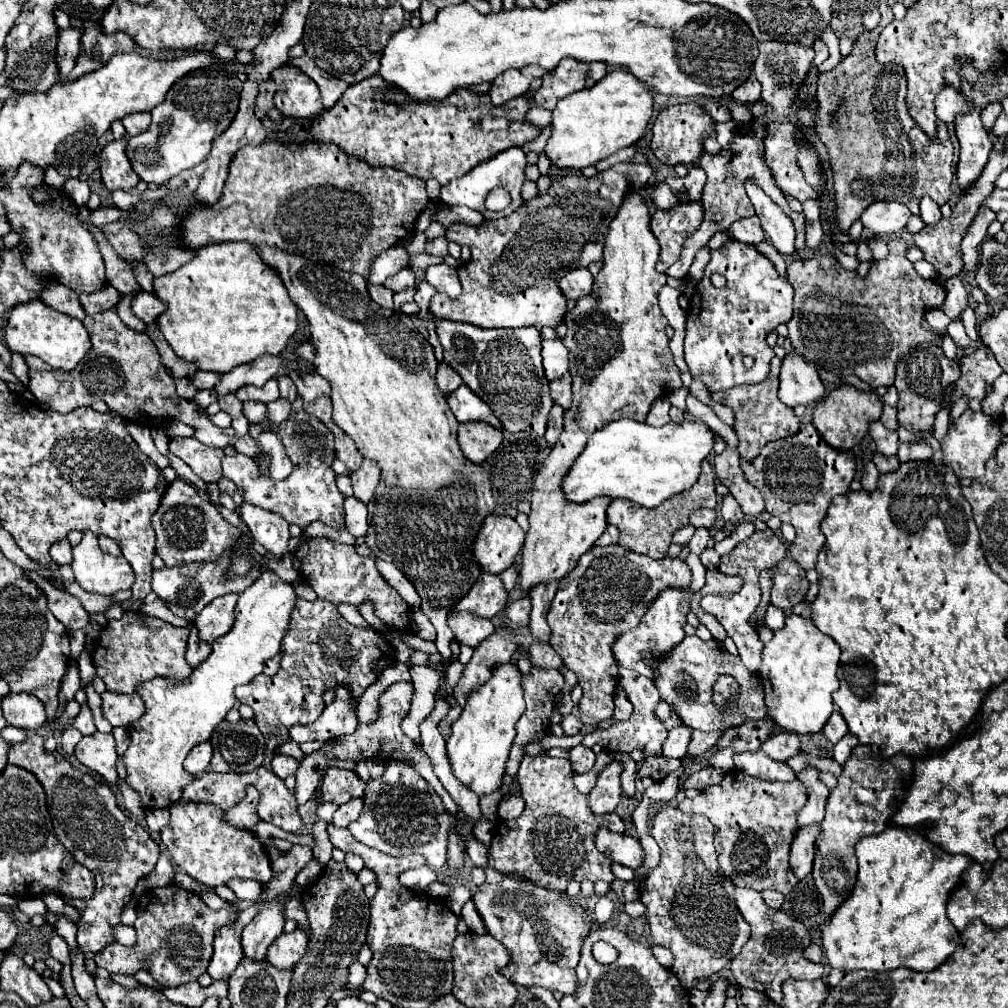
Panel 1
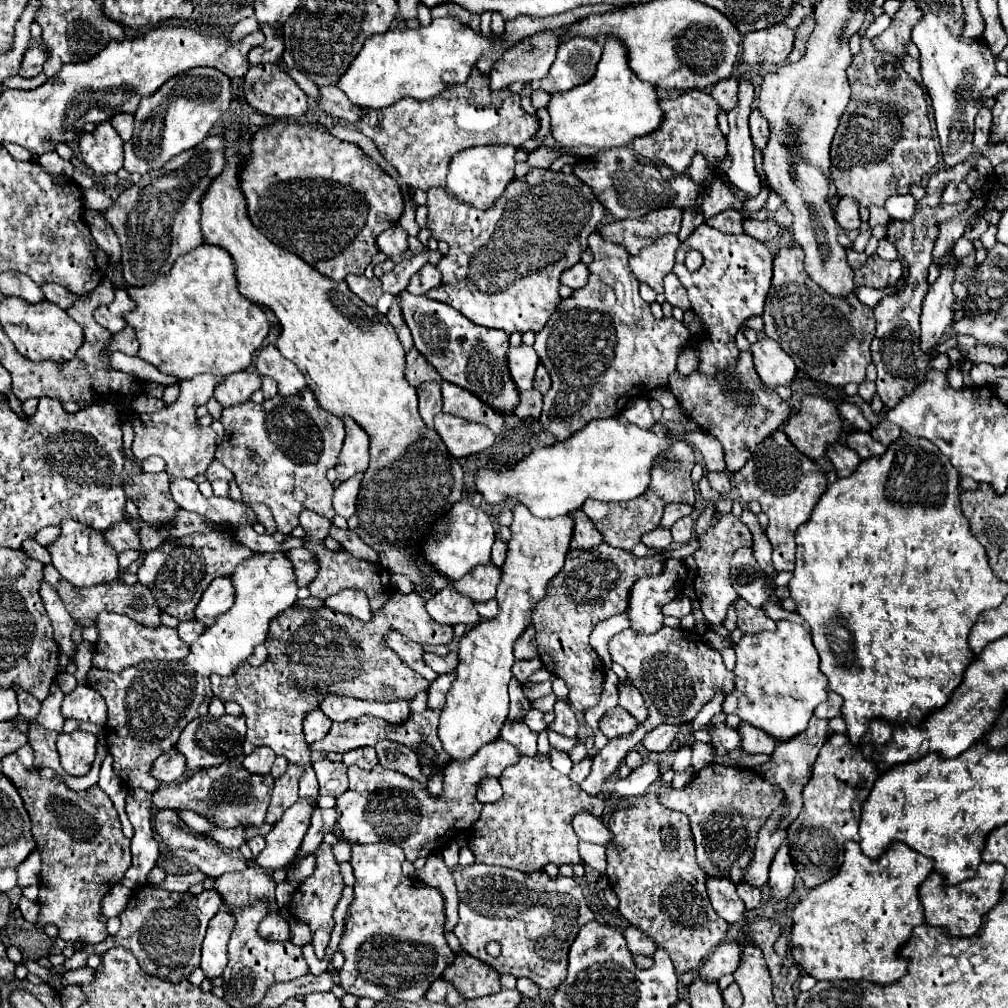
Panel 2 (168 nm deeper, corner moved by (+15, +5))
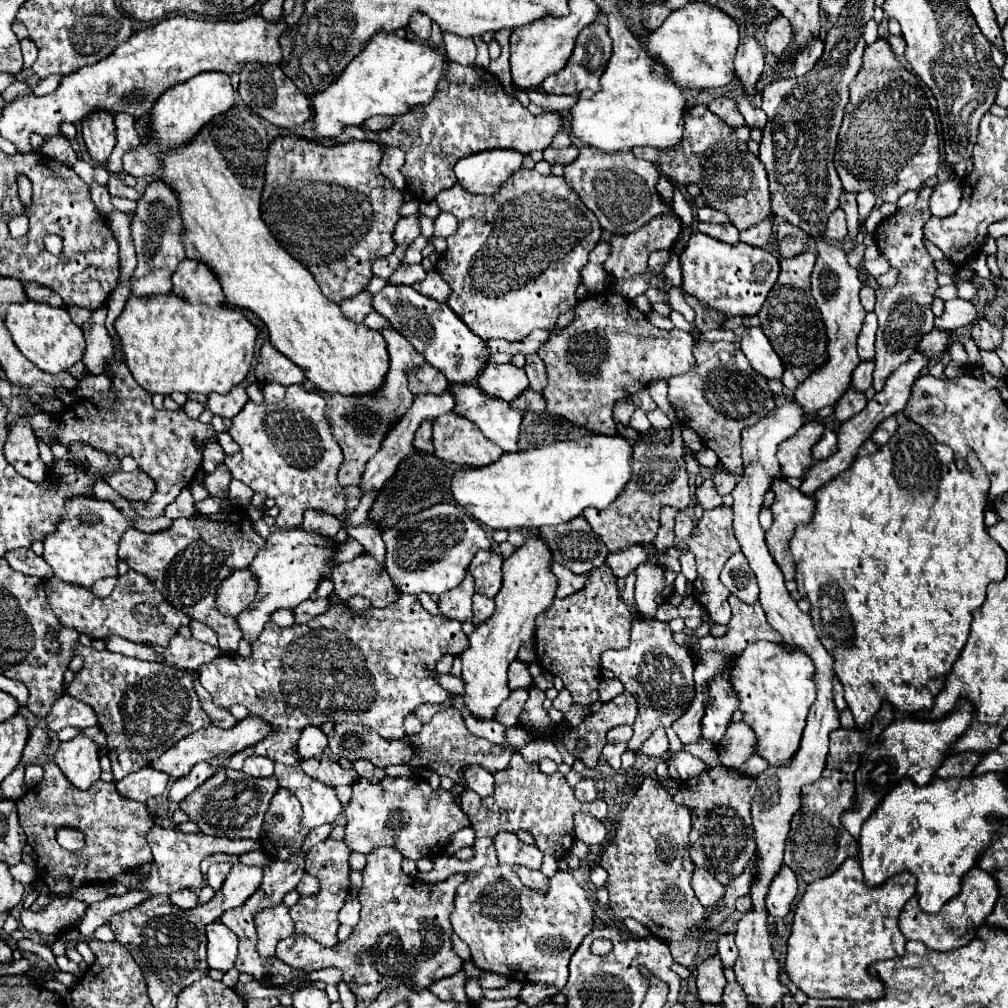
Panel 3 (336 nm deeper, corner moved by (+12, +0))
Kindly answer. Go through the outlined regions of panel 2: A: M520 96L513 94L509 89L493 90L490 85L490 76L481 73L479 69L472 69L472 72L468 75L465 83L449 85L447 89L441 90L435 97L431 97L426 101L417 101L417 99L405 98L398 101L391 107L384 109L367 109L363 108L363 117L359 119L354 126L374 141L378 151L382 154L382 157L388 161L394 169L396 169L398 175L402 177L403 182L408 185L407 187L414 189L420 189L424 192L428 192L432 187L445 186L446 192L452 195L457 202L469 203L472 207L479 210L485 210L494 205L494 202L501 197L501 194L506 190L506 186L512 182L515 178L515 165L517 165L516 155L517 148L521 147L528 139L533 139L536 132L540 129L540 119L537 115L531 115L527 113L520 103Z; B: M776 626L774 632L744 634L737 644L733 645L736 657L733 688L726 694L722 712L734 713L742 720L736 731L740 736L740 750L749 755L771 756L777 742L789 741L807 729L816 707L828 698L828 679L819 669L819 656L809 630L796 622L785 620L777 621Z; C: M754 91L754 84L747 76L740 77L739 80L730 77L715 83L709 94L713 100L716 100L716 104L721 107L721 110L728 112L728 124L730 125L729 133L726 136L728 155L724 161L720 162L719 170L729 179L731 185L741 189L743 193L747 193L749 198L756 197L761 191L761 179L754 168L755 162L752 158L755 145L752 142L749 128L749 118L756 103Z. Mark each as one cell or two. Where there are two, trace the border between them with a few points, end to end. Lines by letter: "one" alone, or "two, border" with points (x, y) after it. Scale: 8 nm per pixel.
A: two, border (517, 147), (512, 144), (497, 143), (477, 145), (459, 150), (449, 162), (445, 186)
B: two, border (742, 720), (747, 720), (761, 728), (777, 741)
C: two, border (739, 80), (737, 82), (737, 101), (729, 112)

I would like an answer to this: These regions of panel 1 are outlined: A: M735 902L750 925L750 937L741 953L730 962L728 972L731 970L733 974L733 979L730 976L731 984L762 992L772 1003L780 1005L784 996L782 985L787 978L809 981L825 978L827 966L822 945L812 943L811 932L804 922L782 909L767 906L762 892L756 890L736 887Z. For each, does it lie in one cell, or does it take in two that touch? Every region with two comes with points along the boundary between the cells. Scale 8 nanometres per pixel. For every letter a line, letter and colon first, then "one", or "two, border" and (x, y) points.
A: two, border (811, 942), (802, 953), (810, 961), (824, 963)

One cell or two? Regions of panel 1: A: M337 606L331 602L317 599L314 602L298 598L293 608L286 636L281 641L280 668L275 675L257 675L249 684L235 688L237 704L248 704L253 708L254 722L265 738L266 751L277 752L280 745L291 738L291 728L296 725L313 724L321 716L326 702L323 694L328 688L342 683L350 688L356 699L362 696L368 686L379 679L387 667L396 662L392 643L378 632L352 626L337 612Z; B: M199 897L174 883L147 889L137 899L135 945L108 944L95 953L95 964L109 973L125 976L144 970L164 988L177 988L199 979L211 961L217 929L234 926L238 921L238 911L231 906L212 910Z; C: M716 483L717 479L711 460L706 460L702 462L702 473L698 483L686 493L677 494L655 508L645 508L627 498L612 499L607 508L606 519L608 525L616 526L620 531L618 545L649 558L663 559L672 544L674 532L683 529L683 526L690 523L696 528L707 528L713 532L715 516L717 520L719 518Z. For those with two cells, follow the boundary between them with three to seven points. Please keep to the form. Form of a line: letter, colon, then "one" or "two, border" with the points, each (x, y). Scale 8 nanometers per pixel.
A: one
B: one
C: two, border (716, 509), (706, 507), (696, 509), (688, 517), (689, 522)

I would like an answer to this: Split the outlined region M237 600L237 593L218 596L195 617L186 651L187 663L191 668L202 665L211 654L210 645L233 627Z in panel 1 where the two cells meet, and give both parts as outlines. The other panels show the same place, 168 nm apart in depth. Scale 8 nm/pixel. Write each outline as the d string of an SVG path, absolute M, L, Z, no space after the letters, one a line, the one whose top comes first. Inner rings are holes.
M237 593L218 596L202 612L199 612L193 625L200 642L211 645L219 636L229 632L229 629L233 627L237 600Z
M193 625L192 629L190 629L190 636L186 651L188 665L193 669L197 668L199 665L202 665L202 662L205 662L207 658L209 658L211 651L212 648L210 644L206 644L198 640L195 625Z

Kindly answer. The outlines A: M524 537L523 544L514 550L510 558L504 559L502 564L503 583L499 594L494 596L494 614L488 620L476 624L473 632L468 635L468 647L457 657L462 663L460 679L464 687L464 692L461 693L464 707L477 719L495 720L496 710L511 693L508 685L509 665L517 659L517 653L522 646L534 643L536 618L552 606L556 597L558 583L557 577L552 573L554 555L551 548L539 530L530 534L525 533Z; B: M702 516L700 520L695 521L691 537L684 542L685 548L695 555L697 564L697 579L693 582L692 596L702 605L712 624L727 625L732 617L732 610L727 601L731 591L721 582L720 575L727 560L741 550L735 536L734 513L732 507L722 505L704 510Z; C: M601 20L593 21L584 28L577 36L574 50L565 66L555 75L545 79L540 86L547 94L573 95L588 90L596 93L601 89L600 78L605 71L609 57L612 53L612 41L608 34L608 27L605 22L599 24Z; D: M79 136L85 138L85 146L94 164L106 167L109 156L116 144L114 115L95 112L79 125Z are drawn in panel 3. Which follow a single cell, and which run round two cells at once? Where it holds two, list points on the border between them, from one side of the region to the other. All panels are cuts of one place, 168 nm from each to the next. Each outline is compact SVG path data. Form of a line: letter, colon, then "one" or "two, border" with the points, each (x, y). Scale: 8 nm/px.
A: one
B: one
C: one
D: one

